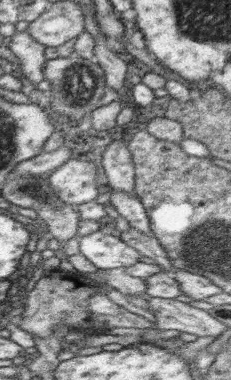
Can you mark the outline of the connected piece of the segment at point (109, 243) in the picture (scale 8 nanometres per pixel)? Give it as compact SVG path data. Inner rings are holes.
M101 231L82 236L80 253L85 255L98 269L105 271L127 267L138 263L142 254L131 248L121 238L103 234Z

